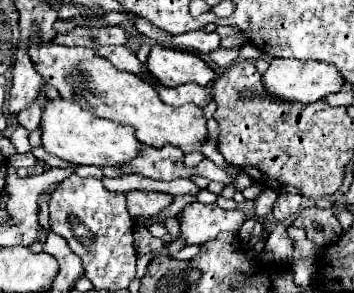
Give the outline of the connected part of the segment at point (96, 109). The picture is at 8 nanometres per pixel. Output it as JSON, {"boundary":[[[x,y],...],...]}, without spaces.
{"boundary":[[[38,38],[32,40],[30,58],[36,64],[36,70],[44,78],[46,84],[54,86],[64,100],[72,100],[80,104],[84,110],[94,112],[100,118],[108,118],[120,124],[130,124],[136,128],[136,138],[142,144],[162,148],[172,144],[180,148],[184,154],[202,152],[204,140],[208,140],[208,128],[202,108],[196,104],[186,104],[174,108],[160,100],[156,88],[142,80],[140,76],[132,76],[130,72],[122,72],[114,68],[108,60],[100,58],[92,48],[66,48],[56,46],[52,42],[38,44]]]}

